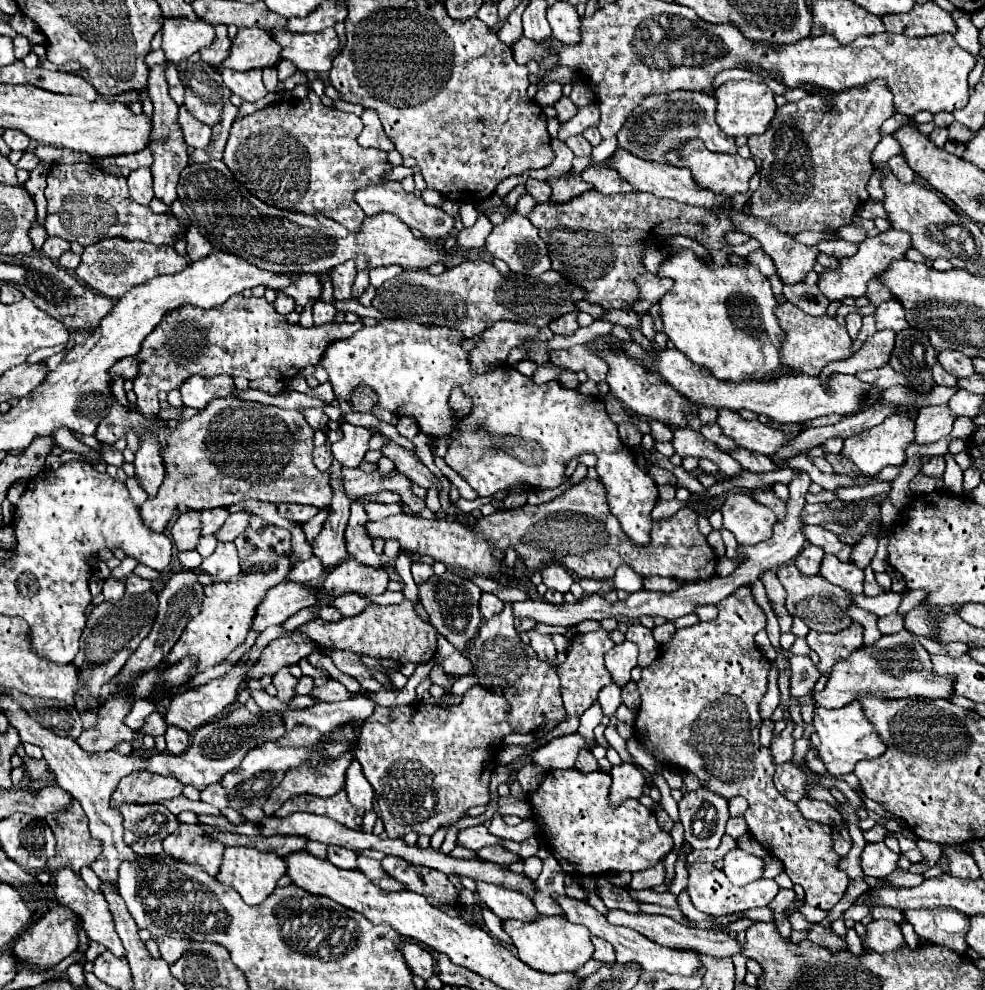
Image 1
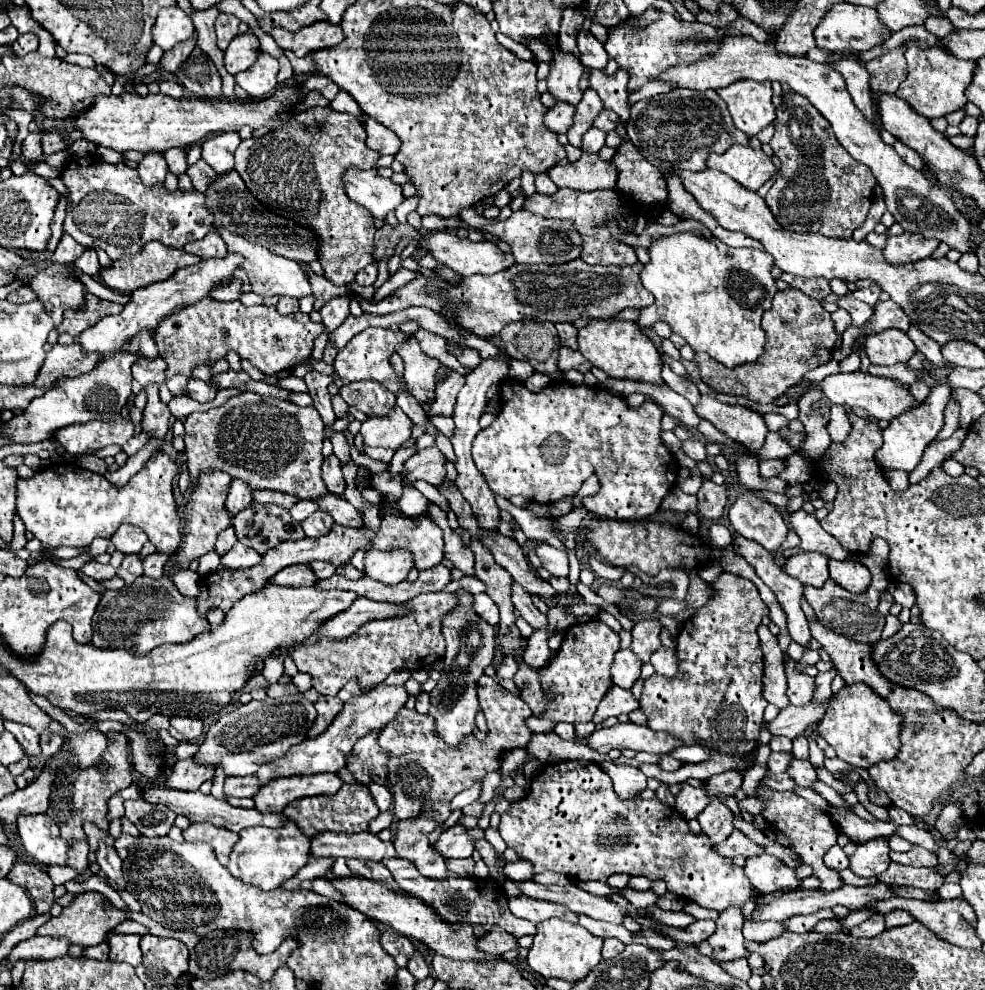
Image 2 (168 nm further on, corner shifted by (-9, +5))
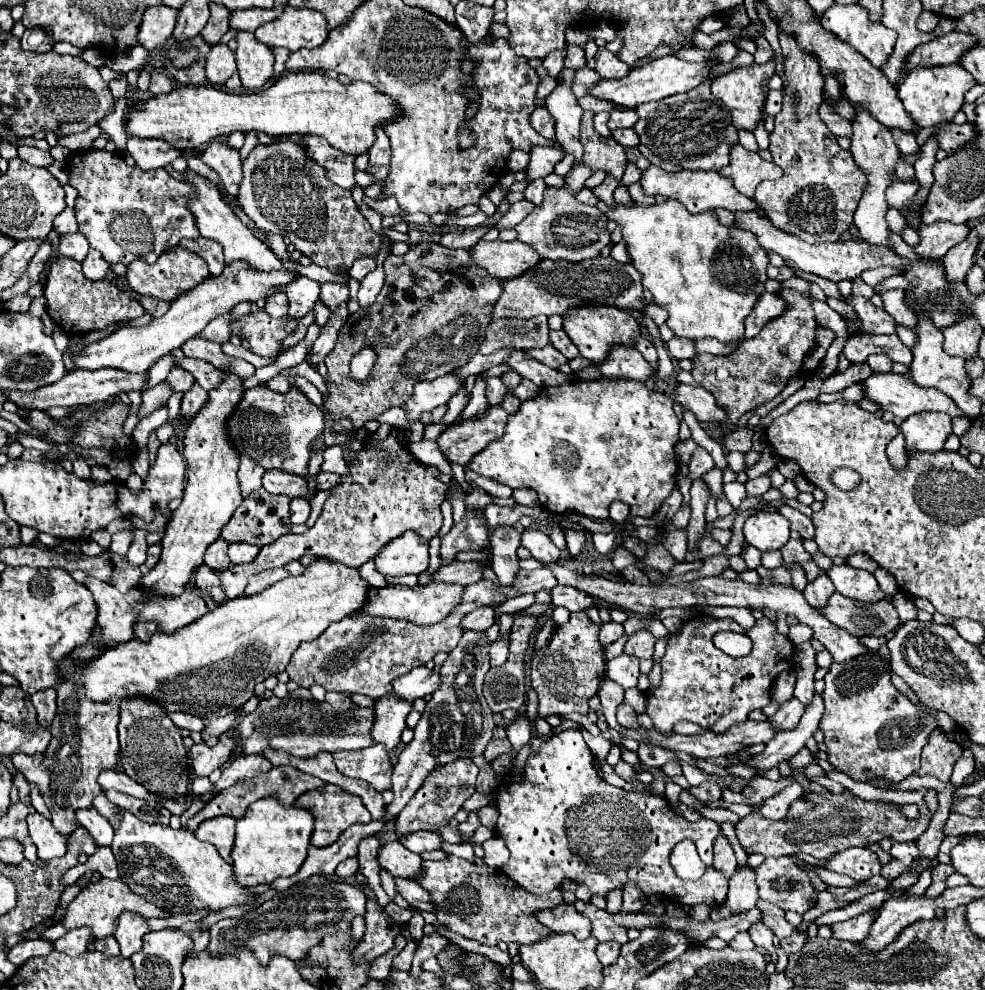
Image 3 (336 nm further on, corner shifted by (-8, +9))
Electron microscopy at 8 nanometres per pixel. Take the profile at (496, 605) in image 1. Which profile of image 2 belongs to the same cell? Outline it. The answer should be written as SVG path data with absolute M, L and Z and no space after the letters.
M477 594L473 600L473 610L479 618L483 618L485 622L489 622L491 626L497 626L499 622L499 610L495 606L495 602L487 596L487 594Z

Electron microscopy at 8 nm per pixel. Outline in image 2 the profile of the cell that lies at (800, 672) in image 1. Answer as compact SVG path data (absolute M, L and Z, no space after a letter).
M792 664L785 666L785 673L788 682L787 698L793 706L805 706L815 690L815 680L805 676L805 674L795 674L796 670L792 670Z

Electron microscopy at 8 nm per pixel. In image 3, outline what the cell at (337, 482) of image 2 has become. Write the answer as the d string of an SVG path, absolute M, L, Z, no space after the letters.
M320 472L318 476L318 490L328 490L328 488L334 488L336 484L340 484L342 476L340 474L332 474L332 472Z

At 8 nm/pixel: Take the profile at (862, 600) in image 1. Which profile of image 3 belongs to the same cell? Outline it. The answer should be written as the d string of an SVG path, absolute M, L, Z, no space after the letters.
M898 590L898 592L892 596L892 600L890 600L890 602L894 604L894 608L896 608L896 612L898 612L898 616L900 616L900 620L902 620L902 622L916 618L914 596L910 596L910 594L906 594L906 592Z

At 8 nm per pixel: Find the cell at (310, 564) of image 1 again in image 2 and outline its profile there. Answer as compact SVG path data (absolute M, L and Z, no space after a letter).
M293 564L293 566L287 566L285 570L279 570L279 574L273 576L273 584L279 584L279 586L313 586L315 576L307 564Z

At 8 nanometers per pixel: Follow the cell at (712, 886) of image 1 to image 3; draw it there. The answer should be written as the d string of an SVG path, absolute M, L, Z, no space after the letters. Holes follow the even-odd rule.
M574 728L558 732L550 742L544 742L540 752L528 758L520 782L502 782L496 790L496 808L500 812L496 832L504 838L510 860L502 866L502 872L512 878L518 886L532 894L548 894L560 888L562 880L574 880L586 884L592 894L606 896L614 888L624 888L628 880L634 880L646 896L664 894L672 902L686 906L722 906L728 892L728 878L724 872L712 866L712 844L716 834L720 834L720 824L708 818L698 822L688 822L684 816L672 810L666 798L652 796L646 792L626 792L610 786L596 772L596 760L586 746L582 734ZM680 840L692 840L700 852L706 872L698 880L680 880L670 866L670 852Z

